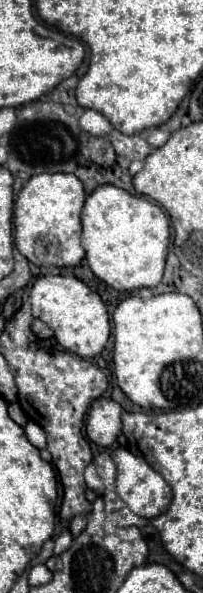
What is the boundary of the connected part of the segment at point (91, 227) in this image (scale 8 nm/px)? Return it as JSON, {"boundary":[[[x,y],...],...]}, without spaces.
{"boundary":[[[101,185],[87,197],[81,213],[81,243],[91,271],[119,291],[157,287],[163,279],[169,245],[169,219],[153,201],[135,197],[115,185]]]}

